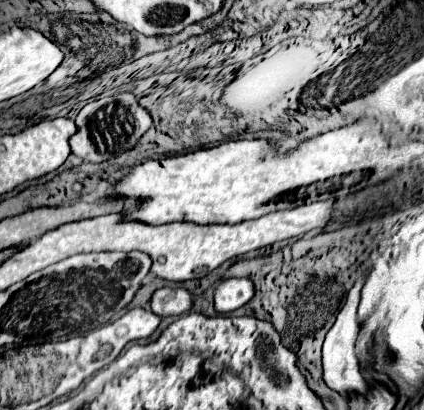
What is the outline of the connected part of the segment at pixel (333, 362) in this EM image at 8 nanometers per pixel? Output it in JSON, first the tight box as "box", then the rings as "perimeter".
{"box":[323,273,369,393],"perimeter":[[[367,273],[349,289],[345,305],[341,307],[341,311],[337,313],[337,319],[331,327],[331,331],[327,333],[325,341],[323,341],[323,371],[325,371],[325,383],[339,391],[339,393],[349,393],[349,391],[357,391],[363,393],[365,389],[369,389],[369,383],[365,381],[363,373],[361,373],[361,365],[359,359],[355,355],[355,339],[359,333],[359,317],[357,317],[357,307],[359,307],[359,299],[361,299],[361,287],[365,283]]]}

